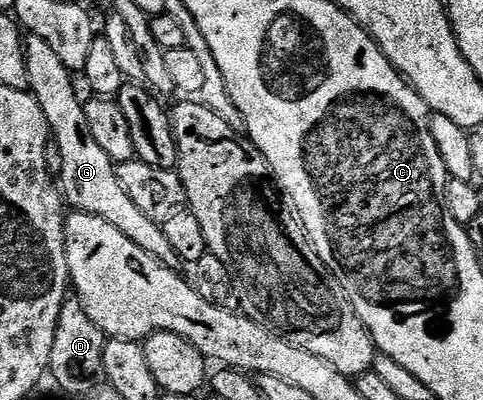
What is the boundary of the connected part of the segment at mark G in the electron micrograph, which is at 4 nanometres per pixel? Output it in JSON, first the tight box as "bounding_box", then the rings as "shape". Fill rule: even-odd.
{"bounding_box":[24,35,180,266],"shape":[[[30,35],[25,38],[24,44],[30,80],[29,92],[38,100],[48,119],[53,141],[60,143],[60,192],[65,204],[71,210],[91,213],[112,223],[116,231],[124,231],[124,235],[128,235],[128,239],[132,239],[136,247],[144,247],[148,255],[157,257],[165,265],[177,266],[180,261],[178,252],[172,247],[172,243],[168,243],[161,225],[148,219],[148,215],[144,215],[144,211],[136,207],[132,195],[128,195],[124,187],[115,161],[104,155],[100,143],[96,143],[96,138],[92,136],[86,106],[80,103],[80,99],[76,99],[76,91],[72,91],[72,71],[64,67],[64,63],[60,63],[60,55],[56,55],[56,51],[52,51],[52,47],[44,43],[44,39]]]}

